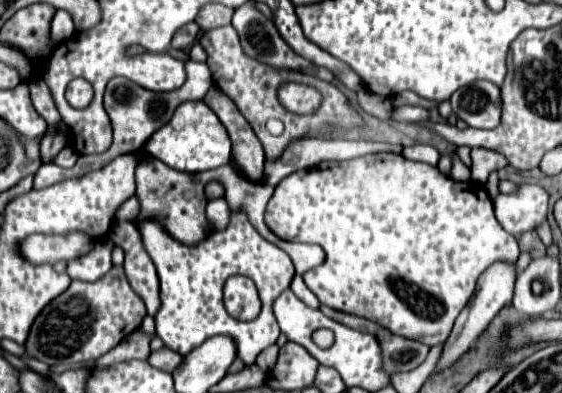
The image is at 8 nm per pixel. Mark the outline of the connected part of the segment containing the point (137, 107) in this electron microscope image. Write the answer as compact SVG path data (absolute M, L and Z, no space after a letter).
M115 76L109 80L107 88L105 88L105 96L103 96L103 104L105 104L105 112L109 114L111 118L111 126L113 126L113 146L109 152L103 152L103 154L95 154L95 156L81 156L79 158L79 166L71 168L71 170L65 170L65 168L59 168L55 164L43 164L39 168L39 172L35 174L35 182L33 182L33 188L35 190L41 190L41 188L47 188L51 184L57 184L61 180L69 180L69 178L77 178L77 176L83 176L91 170L97 170L101 166L105 166L107 162L111 162L113 158L121 156L121 154L131 154L135 150L139 150L147 140L149 136L159 130L163 124L167 124L175 112L175 108L179 104L169 104L169 96L159 96L159 94L141 94L141 88L131 82L131 80L123 80L123 76Z

